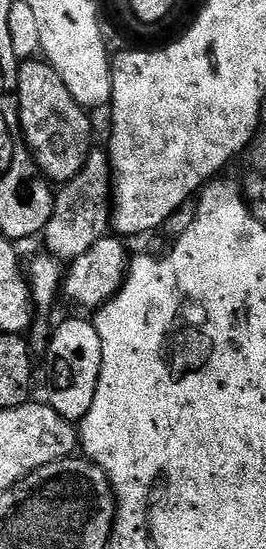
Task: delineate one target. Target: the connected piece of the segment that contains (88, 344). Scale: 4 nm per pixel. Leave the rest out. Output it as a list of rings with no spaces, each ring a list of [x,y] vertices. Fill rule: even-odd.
[[[92,320],[65,321],[52,330],[48,350],[44,354],[45,377],[49,380],[47,403],[68,421],[77,423],[89,413],[95,399],[95,387],[99,383],[99,371],[103,359],[103,347],[99,331]]]

